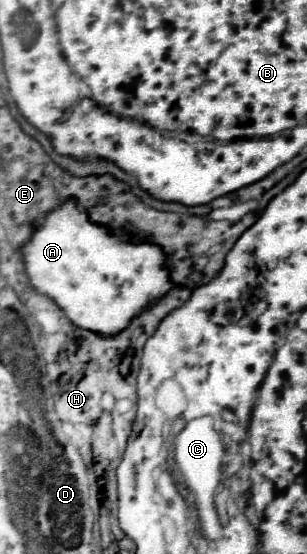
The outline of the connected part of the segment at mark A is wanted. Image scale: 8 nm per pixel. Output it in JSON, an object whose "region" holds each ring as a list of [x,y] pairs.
{"region":[[[65,199],[49,211],[19,253],[29,285],[55,301],[77,329],[97,331],[97,335],[121,333],[137,315],[173,289],[161,247],[129,243],[129,235],[113,235],[101,223],[93,223],[73,199]]]}

